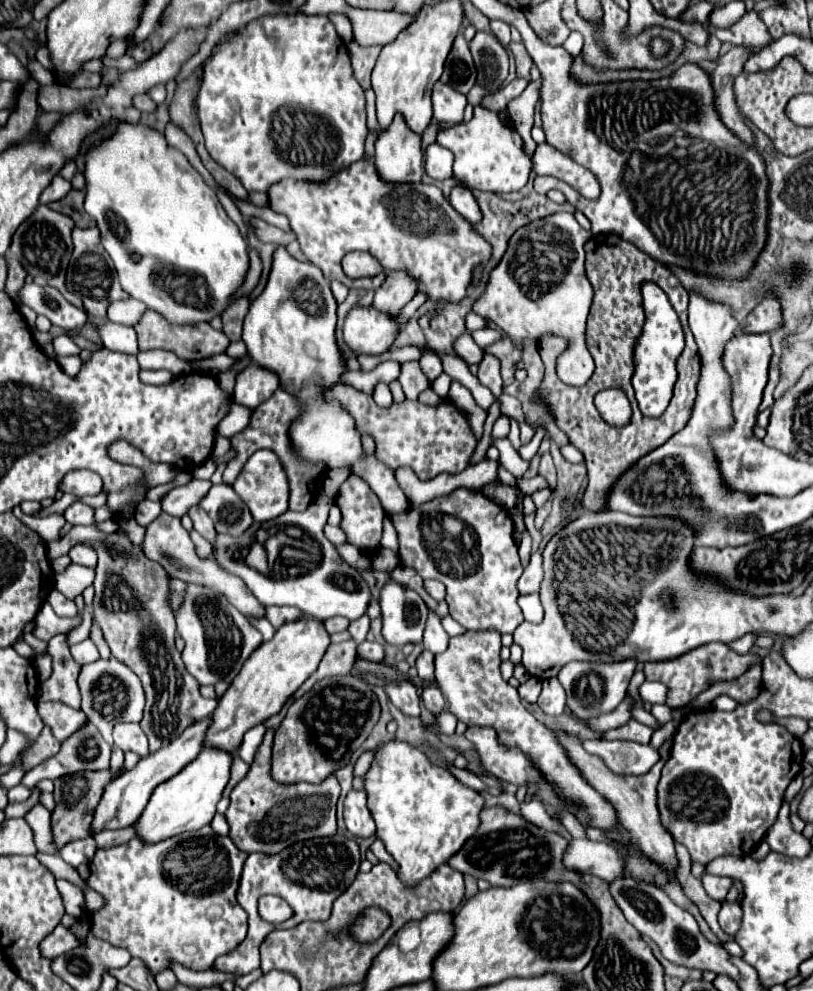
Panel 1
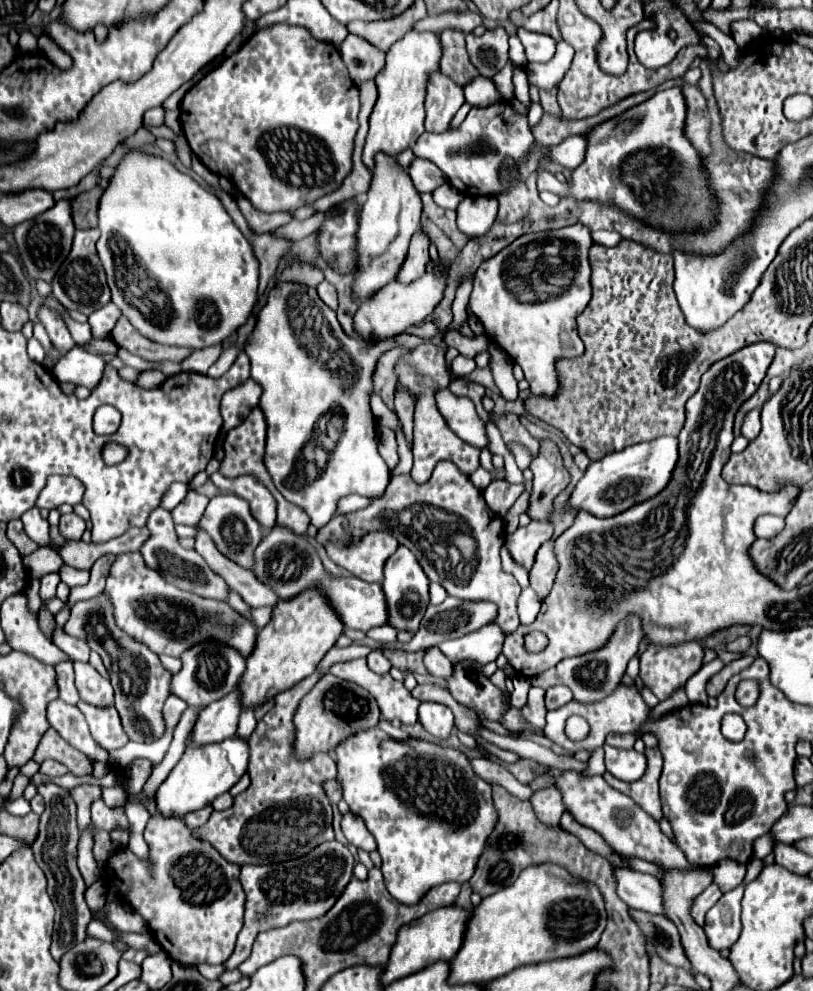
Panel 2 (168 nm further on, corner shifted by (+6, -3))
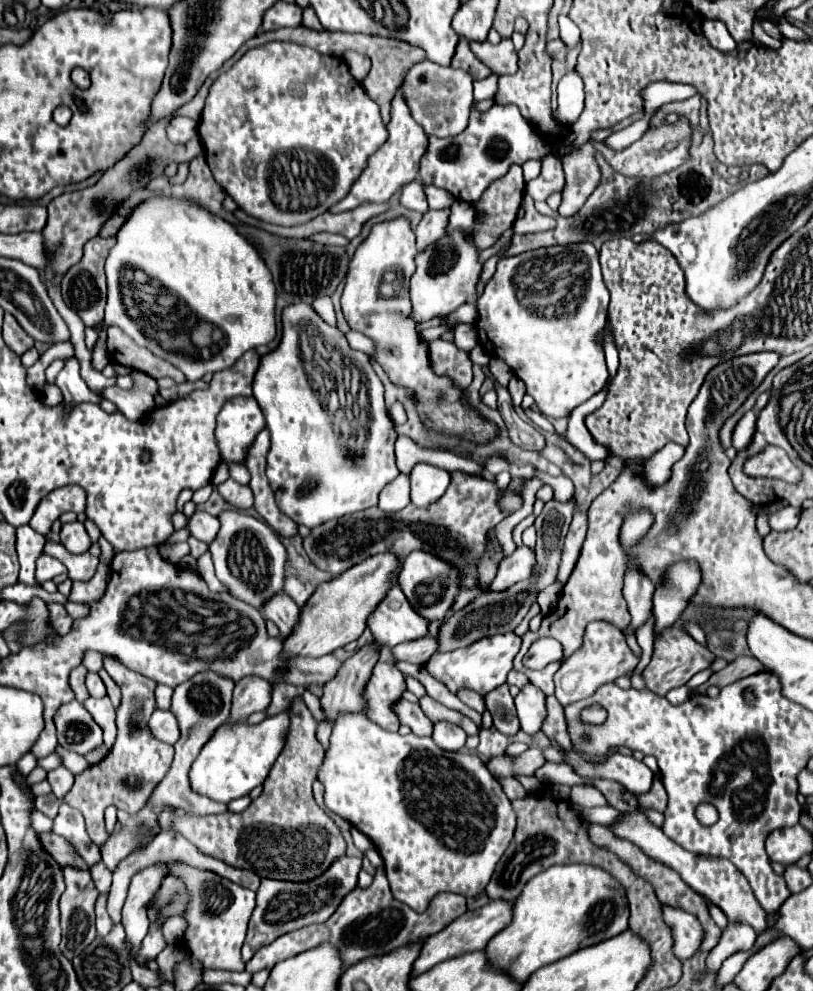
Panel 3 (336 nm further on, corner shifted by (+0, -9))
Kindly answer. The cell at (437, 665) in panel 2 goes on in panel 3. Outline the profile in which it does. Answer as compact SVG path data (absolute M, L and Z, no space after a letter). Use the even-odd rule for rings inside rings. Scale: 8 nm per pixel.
M461 690L461 694L457 694L469 708L473 708L473 710L477 710L479 714L483 714L485 712L485 702L483 702L483 698L481 696L477 696L477 694L473 694L471 690Z

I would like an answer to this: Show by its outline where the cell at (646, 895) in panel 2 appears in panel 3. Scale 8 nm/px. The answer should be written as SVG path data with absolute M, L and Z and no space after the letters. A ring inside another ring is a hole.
M665 906L665 922L673 926L673 950L679 960L689 960L699 952L703 942L703 928L693 914L687 914L679 908Z

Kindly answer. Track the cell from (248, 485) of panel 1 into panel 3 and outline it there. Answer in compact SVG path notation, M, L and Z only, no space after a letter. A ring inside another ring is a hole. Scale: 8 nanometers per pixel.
M229 478L223 484L219 484L217 490L223 496L223 500L229 502L237 510L243 510L243 508L247 510L247 508L253 506L253 492L251 492L249 486L241 486L241 484L237 484L235 480Z

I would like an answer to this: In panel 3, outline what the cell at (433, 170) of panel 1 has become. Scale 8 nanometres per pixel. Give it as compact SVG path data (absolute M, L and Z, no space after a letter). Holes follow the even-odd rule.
M411 182L409 186L401 188L401 196L399 196L399 204L407 210L415 210L415 212L425 212L429 206L425 202L425 194L423 194L423 184L419 182Z

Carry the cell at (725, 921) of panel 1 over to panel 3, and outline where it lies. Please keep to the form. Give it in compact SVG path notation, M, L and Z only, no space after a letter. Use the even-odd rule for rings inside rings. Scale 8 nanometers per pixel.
M729 924L723 930L721 942L709 952L705 972L717 972L725 958L729 958L731 954L735 954L739 950L749 950L753 946L755 938L757 938L757 934L753 934L753 930L749 930L749 926L733 926L733 924Z

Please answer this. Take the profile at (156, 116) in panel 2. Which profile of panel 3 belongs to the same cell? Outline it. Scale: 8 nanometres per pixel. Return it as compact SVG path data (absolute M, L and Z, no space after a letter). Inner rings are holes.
M175 116L167 126L167 136L175 144L185 144L197 134L197 122L185 116Z

